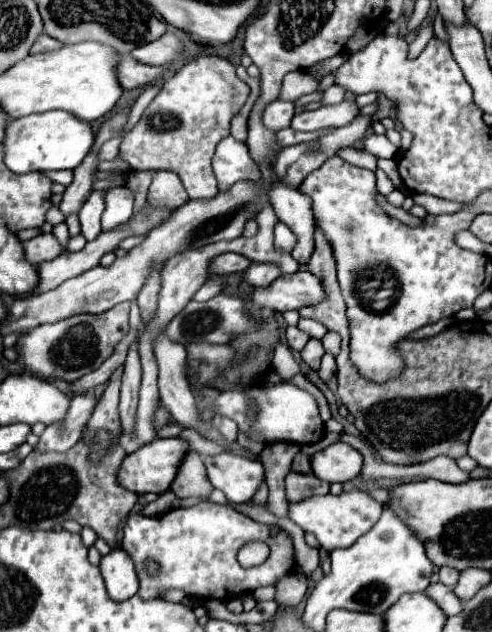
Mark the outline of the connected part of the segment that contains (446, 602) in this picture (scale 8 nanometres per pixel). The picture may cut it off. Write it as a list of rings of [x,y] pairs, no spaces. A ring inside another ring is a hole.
[[[431,584],[427,588],[427,596],[431,596],[447,616],[455,616],[461,610],[461,600],[455,596],[453,588],[445,584]]]

